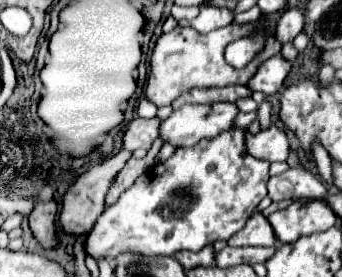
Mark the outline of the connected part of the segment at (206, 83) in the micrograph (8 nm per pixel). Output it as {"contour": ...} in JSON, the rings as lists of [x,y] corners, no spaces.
{"contour":[[[175,26],[171,32],[161,34],[151,58],[151,72],[147,80],[147,100],[161,108],[161,106],[169,106],[179,94],[189,92],[193,88],[223,88],[231,84],[247,84],[247,80],[259,68],[261,60],[267,60],[279,52],[279,50],[263,50],[263,56],[259,56],[255,64],[249,64],[243,70],[231,68],[223,60],[223,50],[231,40],[243,36],[247,28],[251,26],[225,26],[209,34],[199,34],[191,26]]]}

